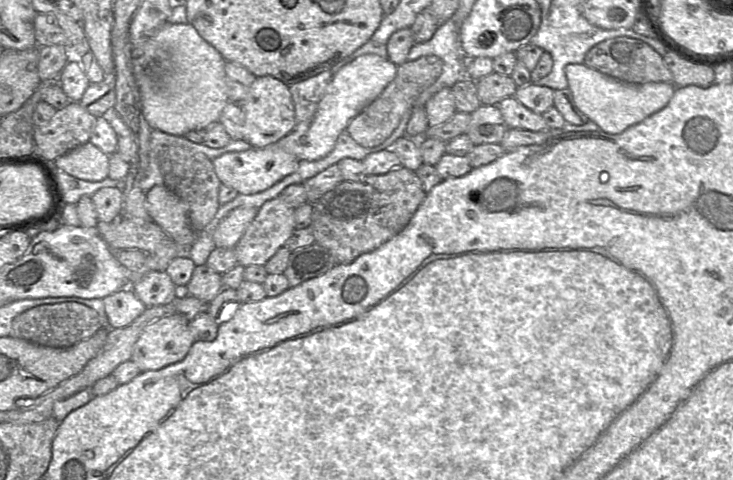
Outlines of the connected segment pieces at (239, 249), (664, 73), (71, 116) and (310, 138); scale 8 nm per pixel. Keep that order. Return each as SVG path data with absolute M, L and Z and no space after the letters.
M280 196L266 201L234 247L238 264L245 268L251 265L264 266L279 248L285 246L295 230L294 210Z
M627 36L610 38L596 44L586 53L584 64L622 82L632 84L673 83L673 75L665 65L663 56L643 41Z
M70 101L64 108L56 110L49 122L34 128L35 149L49 161L64 155L89 141L96 117L83 108L80 102Z
M365 54L340 68L326 87L310 122L296 124L288 135L276 144L298 160L316 161L330 153L340 133L349 122L373 102L394 79L397 66L388 58Z

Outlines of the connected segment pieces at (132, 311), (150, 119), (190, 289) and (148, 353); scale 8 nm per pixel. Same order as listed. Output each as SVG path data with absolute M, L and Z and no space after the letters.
M131 288L121 289L103 299L111 329L124 328L146 310L146 305Z
M165 23L142 45L128 46L143 116L152 128L181 135L218 122L228 102L222 55L190 24Z
M203 264L196 266L190 281L182 289L182 293L191 295L204 302L210 302L223 288L222 274Z
M175 313L147 325L136 341L131 359L141 370L159 370L182 361L196 339L190 321Z

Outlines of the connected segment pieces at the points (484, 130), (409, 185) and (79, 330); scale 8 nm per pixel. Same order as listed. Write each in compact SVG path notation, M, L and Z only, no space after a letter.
M481 105L471 113L466 134L474 145L500 143L508 126L497 105Z
M396 167L385 174L369 175L361 181L342 181L315 202L310 202L313 205L310 227L315 243L328 249L336 264L350 263L398 234L408 224L425 196L426 191L415 171L405 167Z
M63 302L36 306L19 314L12 321L10 336L41 346L65 348L90 338L101 327L99 315L93 308L77 302Z

